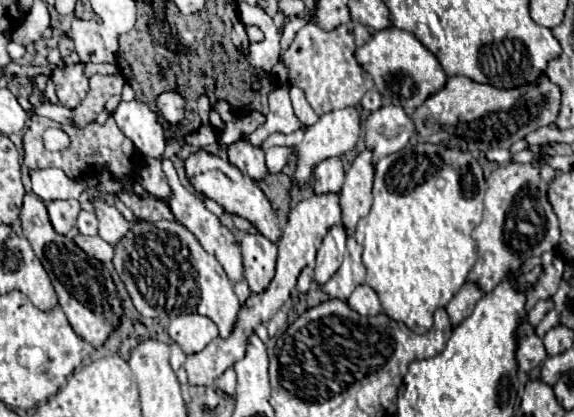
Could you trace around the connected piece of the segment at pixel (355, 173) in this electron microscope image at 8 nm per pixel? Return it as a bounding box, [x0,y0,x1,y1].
[341,150,375,234]

